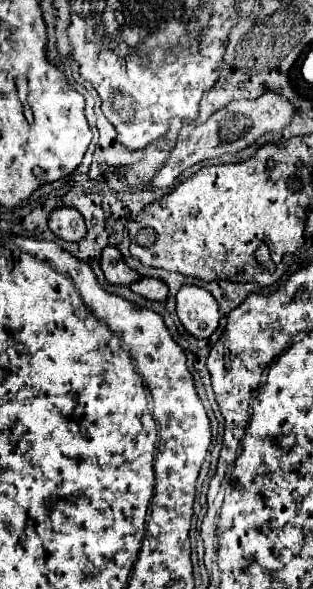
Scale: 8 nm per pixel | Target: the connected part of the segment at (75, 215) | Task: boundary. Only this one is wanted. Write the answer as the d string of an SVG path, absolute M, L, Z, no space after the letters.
M56 208L48 220L50 230L66 242L82 242L86 236L84 218L74 208Z

